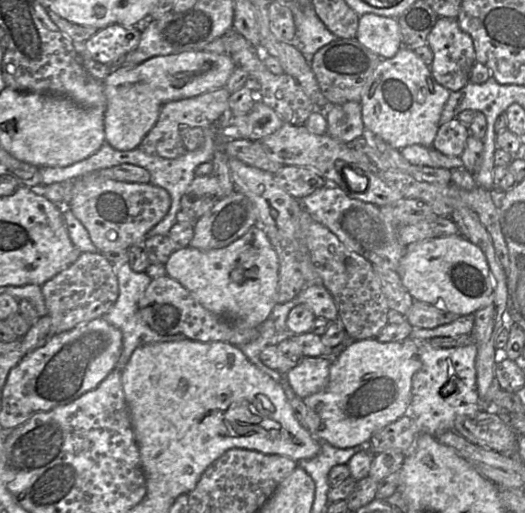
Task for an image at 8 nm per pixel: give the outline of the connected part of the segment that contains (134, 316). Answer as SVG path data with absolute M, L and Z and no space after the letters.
M128 262L112 263L118 281L118 298L112 308L103 317L107 322L118 328L123 337L123 347L115 369L123 370L134 350L144 344L153 342L173 342L187 339L182 334L161 335L152 330L141 318L138 311L138 301L144 294L152 279L145 272L135 272Z

